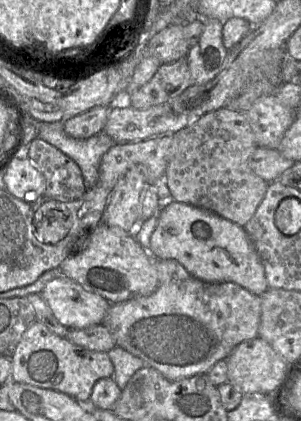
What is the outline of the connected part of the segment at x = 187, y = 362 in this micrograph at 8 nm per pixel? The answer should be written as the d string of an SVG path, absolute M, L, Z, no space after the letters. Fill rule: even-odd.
M150 254L150 256L154 259L154 265L155 265L156 270L158 272L159 284L158 284L157 289L148 296L138 297L138 298L130 299L127 301L123 301L120 303L111 304L108 311L107 311L106 316L102 322L102 324L109 330L109 332L111 333L113 338L115 339L116 346L125 349L126 351L128 351L129 353L131 353L132 355L134 355L136 357L139 357L147 364L147 366L151 366L151 367L155 368L165 378L167 378L169 380L179 380L179 379L183 379L183 378L192 377L192 376L195 376L198 374L207 374L209 369L216 362L218 362L219 360L222 360L222 359L226 359L237 345L239 345L243 341L251 340L251 339L259 336L259 326L260 326L260 321L261 321L261 299L260 299L260 296L257 296L257 295L251 293L250 291L246 290L245 288L243 288L240 285L233 283L233 282L217 282L217 283L204 282L204 281L199 280L199 279L195 278L194 276L192 276L179 262L177 262L175 260L157 259L157 258L154 258L151 254Z

